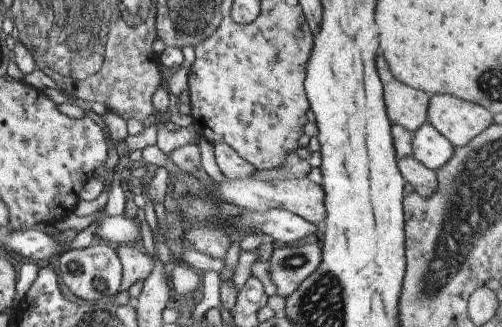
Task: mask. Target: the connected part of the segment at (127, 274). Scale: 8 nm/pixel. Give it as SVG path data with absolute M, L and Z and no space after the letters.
M120 244L114 251L121 263L122 275L119 291L128 291L130 285L136 281L144 281L154 267L153 257L147 253L141 253L134 247Z

